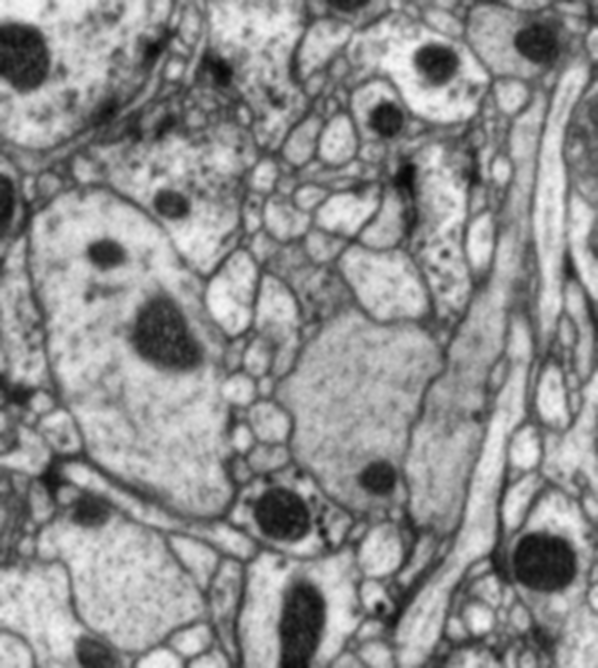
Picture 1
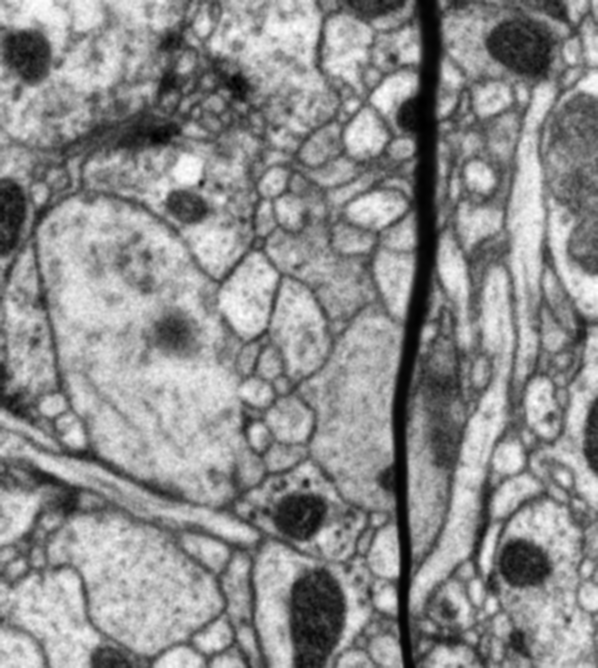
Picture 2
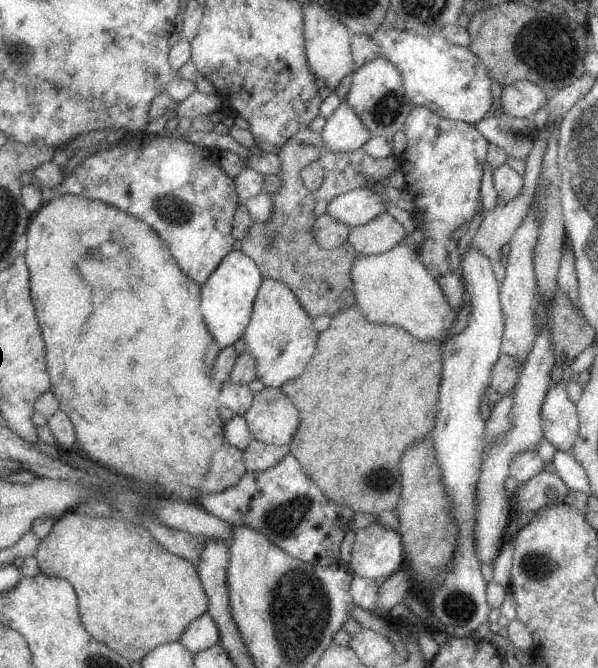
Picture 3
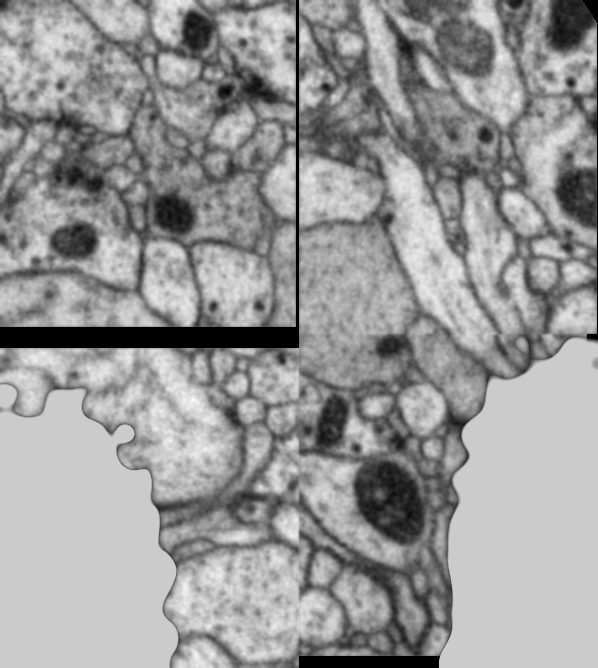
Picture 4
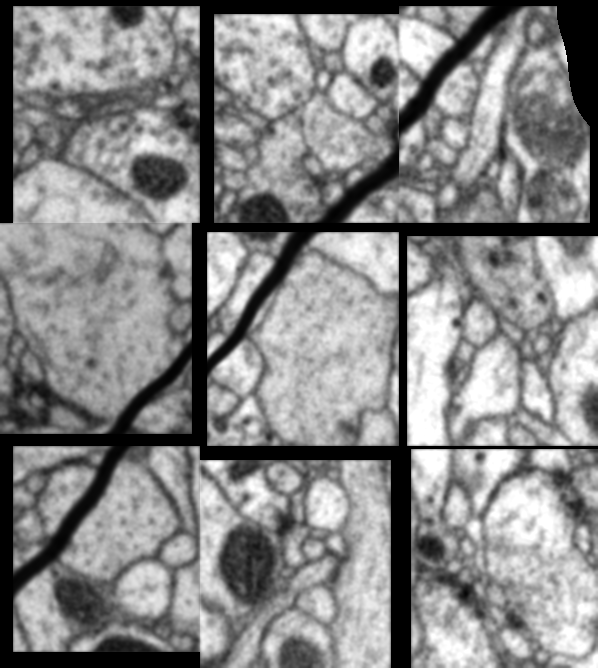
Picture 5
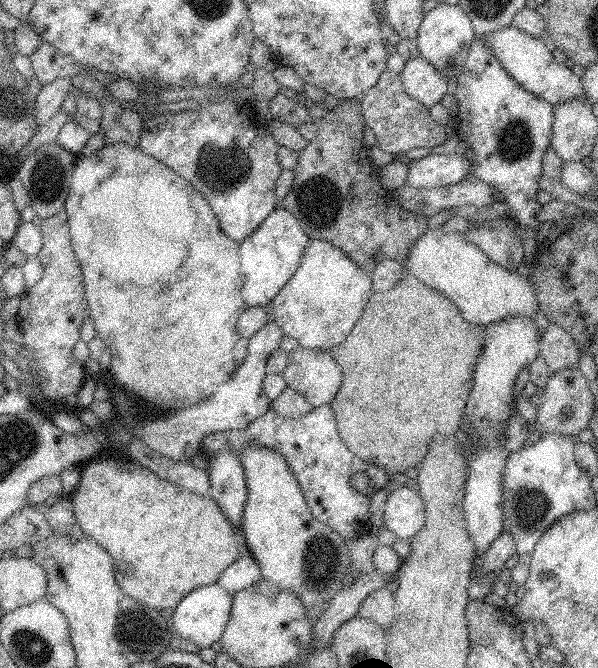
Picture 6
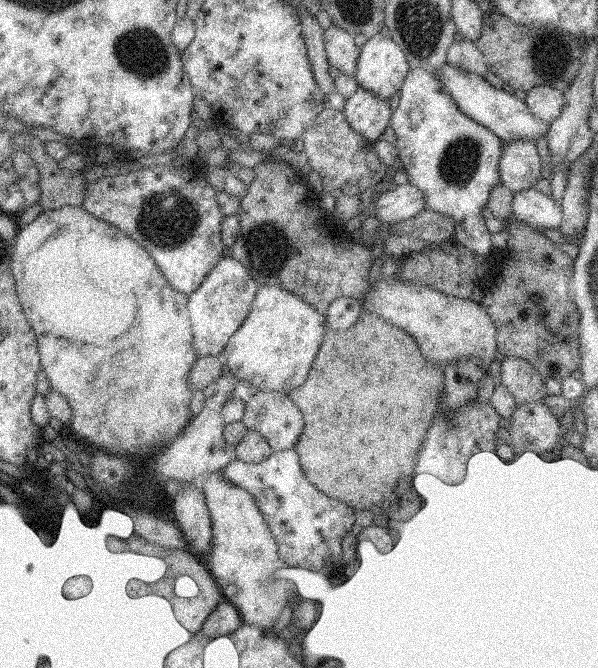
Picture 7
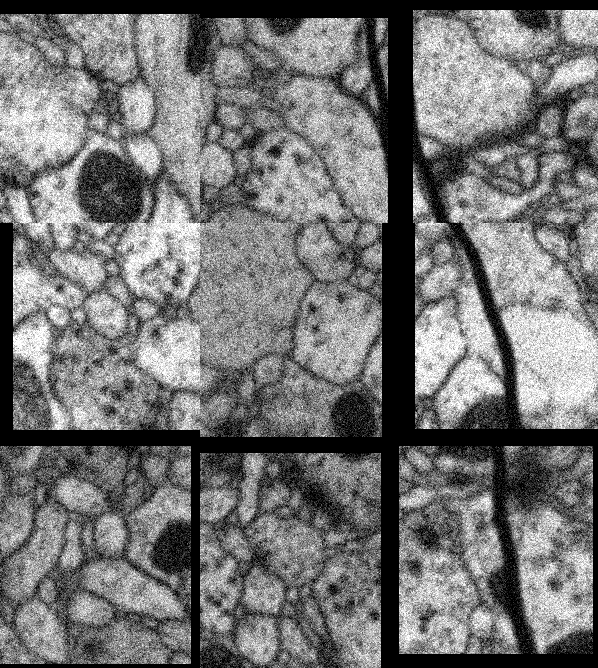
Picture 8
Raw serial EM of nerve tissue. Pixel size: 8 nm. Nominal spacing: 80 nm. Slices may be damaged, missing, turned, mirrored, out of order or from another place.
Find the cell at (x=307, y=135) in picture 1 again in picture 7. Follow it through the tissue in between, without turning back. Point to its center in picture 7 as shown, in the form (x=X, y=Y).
(x=285, y=239)

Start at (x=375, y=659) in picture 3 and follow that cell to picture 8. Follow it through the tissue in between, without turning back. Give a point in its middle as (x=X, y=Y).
(x=232, y=67)

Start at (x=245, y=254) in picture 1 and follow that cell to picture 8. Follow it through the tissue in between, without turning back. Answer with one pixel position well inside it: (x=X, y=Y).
(x=431, y=348)

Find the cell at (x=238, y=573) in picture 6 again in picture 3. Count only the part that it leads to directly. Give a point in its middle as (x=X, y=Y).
(x=202, y=633)

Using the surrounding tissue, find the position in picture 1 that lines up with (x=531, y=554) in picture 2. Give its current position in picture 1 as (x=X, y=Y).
(x=547, y=554)

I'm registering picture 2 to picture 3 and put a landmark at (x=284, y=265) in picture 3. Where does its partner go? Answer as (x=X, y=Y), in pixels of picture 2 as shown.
(x=304, y=265)

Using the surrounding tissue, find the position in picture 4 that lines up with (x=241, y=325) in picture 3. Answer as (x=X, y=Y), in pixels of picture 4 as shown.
(x=194, y=297)

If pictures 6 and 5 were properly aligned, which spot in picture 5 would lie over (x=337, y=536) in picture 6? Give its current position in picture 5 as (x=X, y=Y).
(x=262, y=533)

